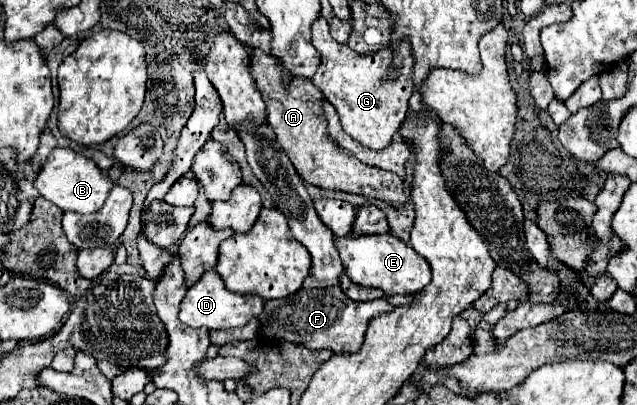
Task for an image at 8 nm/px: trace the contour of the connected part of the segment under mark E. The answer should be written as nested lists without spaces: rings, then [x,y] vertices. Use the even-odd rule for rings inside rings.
[[[390,232],[378,236],[342,236],[338,238],[338,252],[346,264],[346,274],[356,284],[382,288],[384,294],[416,294],[430,282],[428,262]]]

